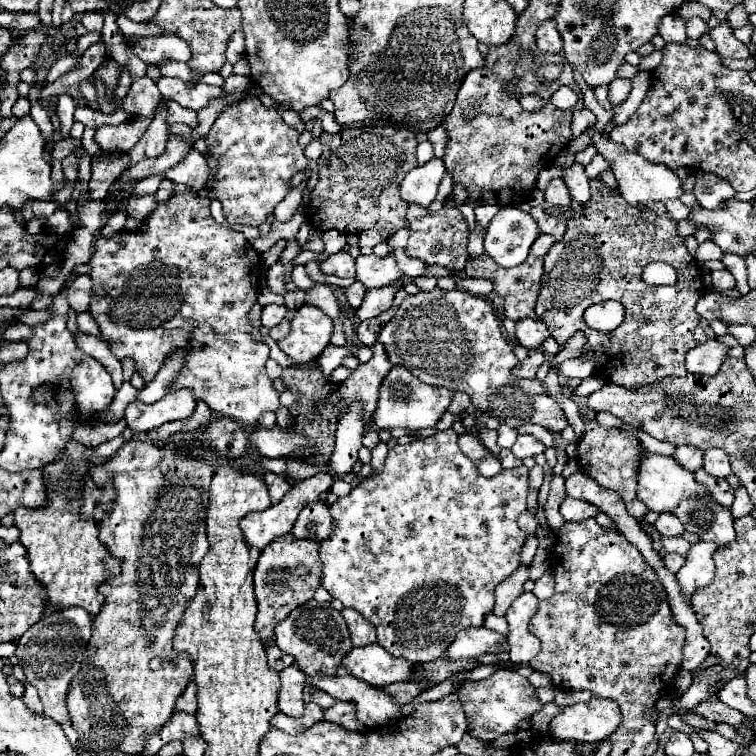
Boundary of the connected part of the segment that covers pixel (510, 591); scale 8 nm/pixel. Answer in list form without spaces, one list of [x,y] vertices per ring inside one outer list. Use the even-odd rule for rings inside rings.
[[[518,567],[516,573],[512,573],[508,579],[504,579],[504,583],[500,587],[496,587],[496,607],[494,607],[494,615],[504,617],[506,609],[512,605],[512,601],[524,591],[524,583],[528,581],[528,567]]]

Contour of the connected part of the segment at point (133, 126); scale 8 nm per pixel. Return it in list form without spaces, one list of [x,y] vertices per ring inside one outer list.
[[[152,117],[148,121],[140,121],[138,119],[130,119],[122,125],[102,125],[96,129],[96,135],[94,135],[94,141],[104,149],[104,151],[130,151],[138,139],[144,135],[144,131],[148,129]]]

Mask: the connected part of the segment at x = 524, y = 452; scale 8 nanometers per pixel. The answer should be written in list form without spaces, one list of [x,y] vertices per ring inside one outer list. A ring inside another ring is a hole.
[[[518,435],[514,447],[512,447],[512,453],[518,457],[518,459],[524,459],[524,457],[534,457],[534,455],[540,455],[546,451],[546,445],[540,443],[534,435]]]

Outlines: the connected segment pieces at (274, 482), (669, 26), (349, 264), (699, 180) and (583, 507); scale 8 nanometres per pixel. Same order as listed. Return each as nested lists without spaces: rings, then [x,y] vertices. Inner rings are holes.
[[[266,471],[266,473],[264,473],[264,483],[268,485],[268,491],[270,491],[272,503],[280,501],[280,499],[284,497],[284,493],[292,487],[292,481],[288,481],[288,477],[276,475],[276,473],[272,473],[272,471]]]
[[[670,13],[668,17],[664,17],[658,33],[664,37],[666,43],[680,43],[680,45],[684,45],[688,41],[684,19],[680,15],[676,15],[676,13]]]
[[[344,251],[330,255],[326,261],[320,263],[320,269],[326,275],[336,275],[336,277],[342,277],[342,279],[356,279],[354,259]]]
[[[716,173],[696,175],[692,195],[700,205],[704,205],[704,209],[720,209],[726,201],[736,199],[736,191],[732,189],[730,181],[718,177]]]
[[[566,497],[560,505],[560,513],[566,521],[580,521],[580,519],[594,517],[598,513],[598,509],[594,505],[588,505],[588,501]]]

